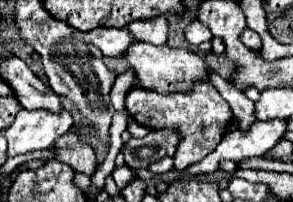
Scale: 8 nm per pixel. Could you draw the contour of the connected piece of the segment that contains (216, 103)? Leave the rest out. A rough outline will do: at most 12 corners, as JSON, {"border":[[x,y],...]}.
{"border":[[210,81],[190,91],[132,87],[128,115],[148,129],[174,129],[174,169],[200,161],[232,123]]}

